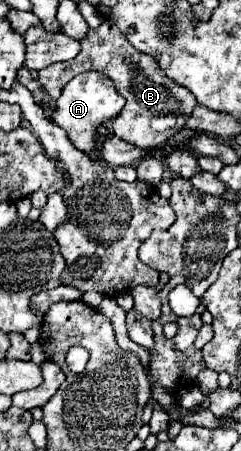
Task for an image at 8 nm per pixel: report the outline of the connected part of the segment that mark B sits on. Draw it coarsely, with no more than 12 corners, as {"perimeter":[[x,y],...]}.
{"perimeter":[[106,20],[74,60],[38,72],[56,100],[76,74],[96,70],[126,106],[118,138],[164,146],[186,126],[196,98],[170,82]]}

